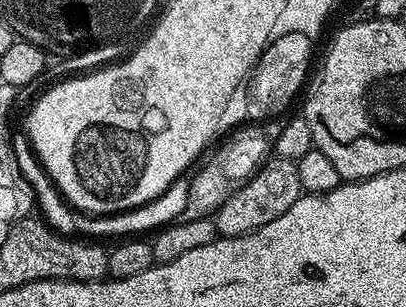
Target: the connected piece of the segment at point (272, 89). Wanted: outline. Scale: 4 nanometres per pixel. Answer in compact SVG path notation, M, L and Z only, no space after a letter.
M289 33L284 34L277 41L271 41L261 51L261 57L253 65L253 71L249 73L243 88L246 121L265 122L282 115L281 111L296 98L297 91L301 87L302 89L306 87L305 75L309 72L313 44L314 41L310 37L301 33Z

